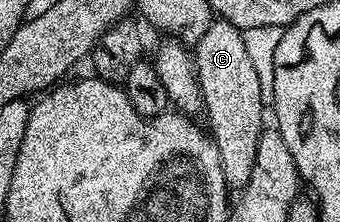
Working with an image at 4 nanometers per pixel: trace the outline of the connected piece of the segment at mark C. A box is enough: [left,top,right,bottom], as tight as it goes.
[195,19,267,186]

